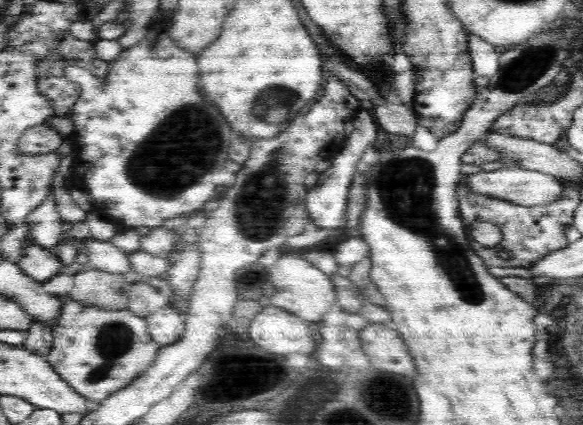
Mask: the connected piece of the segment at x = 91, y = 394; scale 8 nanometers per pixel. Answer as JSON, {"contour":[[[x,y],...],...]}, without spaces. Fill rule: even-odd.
{"contour":[[[61,299],[59,315],[53,321],[53,343],[46,355],[47,362],[60,374],[72,389],[88,400],[101,402],[116,394],[123,387],[142,375],[157,358],[161,346],[149,334],[145,318],[130,310],[110,310],[94,304],[84,304],[80,300]]]}

